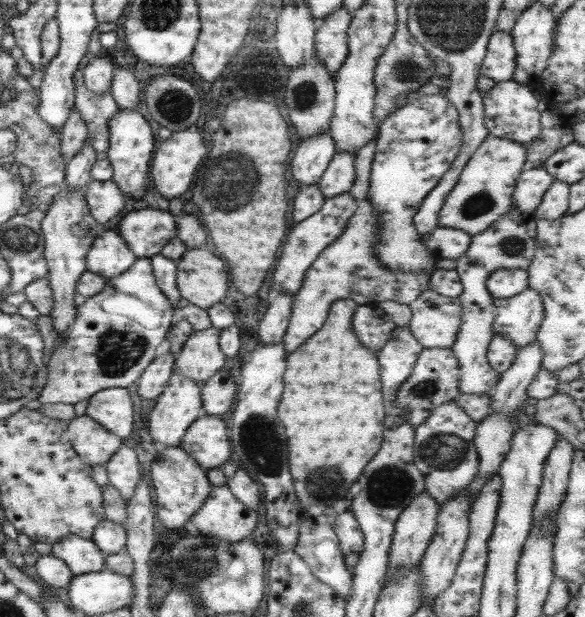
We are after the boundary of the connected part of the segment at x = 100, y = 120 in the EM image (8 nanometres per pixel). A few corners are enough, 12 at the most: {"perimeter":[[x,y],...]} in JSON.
{"perimeter":[[73,74],[73,106],[96,152],[106,152],[107,122],[119,111],[108,90],[90,92]]}

